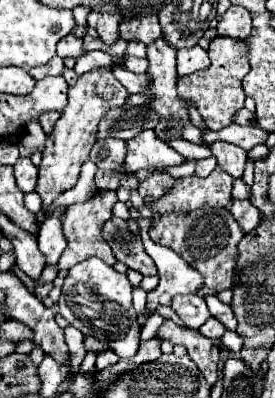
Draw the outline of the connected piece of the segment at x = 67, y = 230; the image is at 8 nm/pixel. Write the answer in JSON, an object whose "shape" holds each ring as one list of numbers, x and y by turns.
{"shape":[[112,190,108,192,98,192,94,198,82,202,82,204,70,204,66,208,66,212,62,214,62,230,64,230,64,236,66,236,66,250,62,252,60,256,60,262,58,262,58,268,60,270,68,270,72,268,74,264,78,264,80,260,86,260,88,256,98,256,102,258,108,266,114,266,114,258,112,258,112,250,110,246,104,242,104,238,100,236,100,228,102,224,112,216,112,206,116,202,116,196]]}

